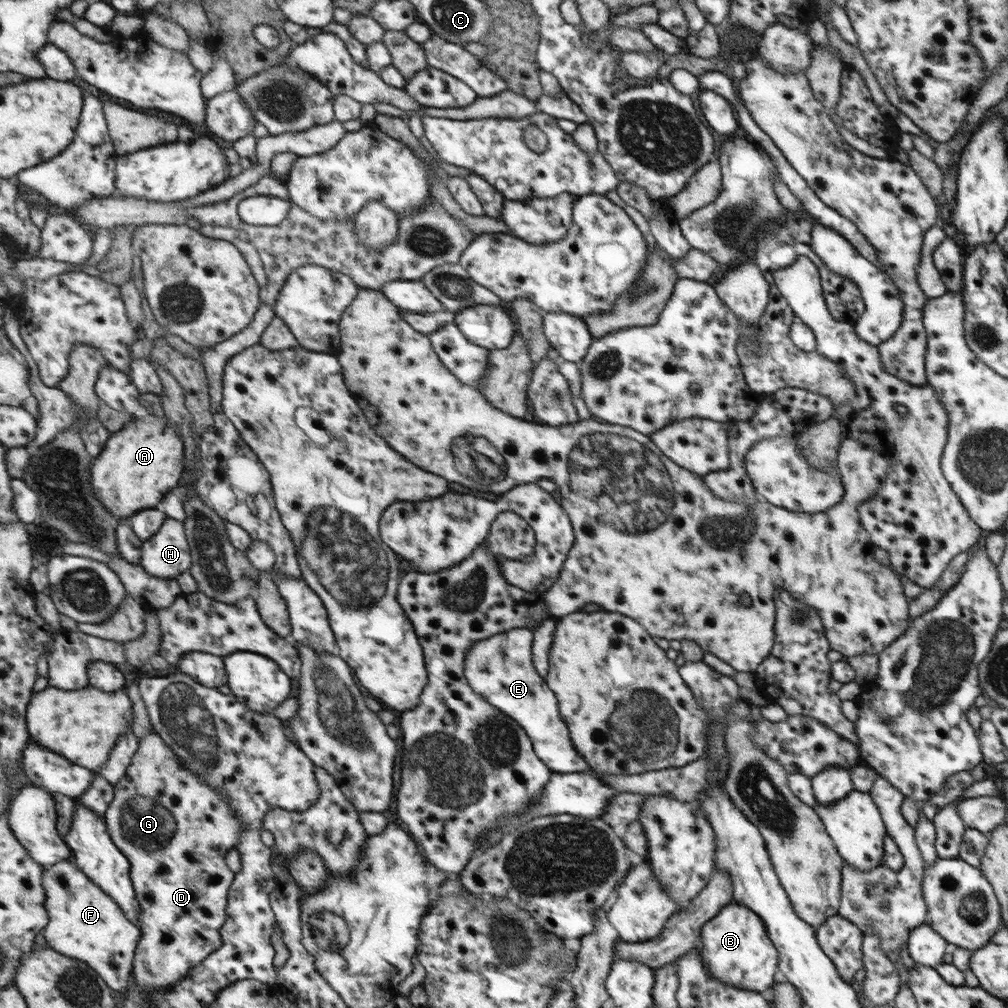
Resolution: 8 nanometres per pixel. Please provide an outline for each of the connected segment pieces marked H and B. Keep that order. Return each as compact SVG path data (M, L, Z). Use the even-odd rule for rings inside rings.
M169 518L161 531L145 542L142 566L154 576L178 579L194 562L185 522Z
M736 901L728 903L704 924L700 944L705 968L722 984L761 993L772 988L779 976L780 953L769 936L765 921L746 905Z

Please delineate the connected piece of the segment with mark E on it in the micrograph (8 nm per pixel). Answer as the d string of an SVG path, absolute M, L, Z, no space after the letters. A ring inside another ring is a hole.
M516 628L486 640L478 640L470 647L466 676L470 676L474 692L522 725L533 741L537 755L552 772L590 772L588 761L570 741L570 731L562 721L556 693L536 674L533 653L535 634L534 628Z

